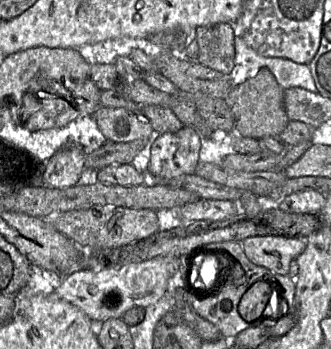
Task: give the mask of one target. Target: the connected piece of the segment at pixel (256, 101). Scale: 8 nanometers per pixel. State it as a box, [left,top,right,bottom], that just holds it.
[225,67,289,139]

